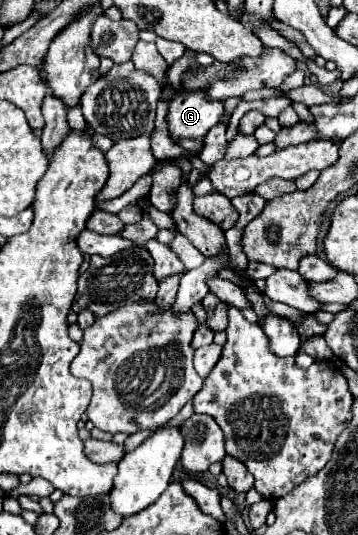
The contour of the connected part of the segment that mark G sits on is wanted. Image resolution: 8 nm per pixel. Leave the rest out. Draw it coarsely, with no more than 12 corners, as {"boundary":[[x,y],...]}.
{"boundary":[[178,94],[168,108],[174,142],[202,140],[218,124],[222,102]]}

